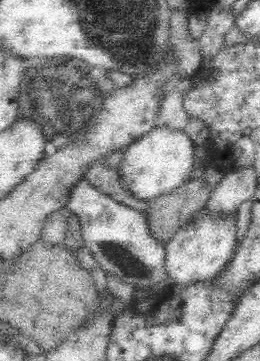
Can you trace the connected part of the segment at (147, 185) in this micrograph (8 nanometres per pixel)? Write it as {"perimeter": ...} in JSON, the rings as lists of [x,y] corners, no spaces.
{"perimeter":[[[161,124],[138,137],[123,153],[124,158],[116,168],[121,174],[121,180],[136,196],[153,198],[180,186],[189,178],[195,168],[197,150],[184,128]]]}

